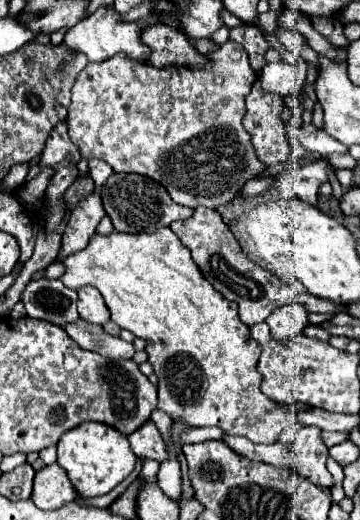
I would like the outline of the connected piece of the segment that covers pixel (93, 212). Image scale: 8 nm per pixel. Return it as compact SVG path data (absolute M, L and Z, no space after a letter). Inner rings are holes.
M94 192L88 198L84 198L72 210L72 216L68 220L66 234L62 238L62 248L60 248L58 256L66 258L68 254L76 252L78 248L82 250L88 244L88 238L92 236L92 230L96 230L96 226L102 220L102 216L104 216L104 208L102 208L102 200L100 200L98 192Z

